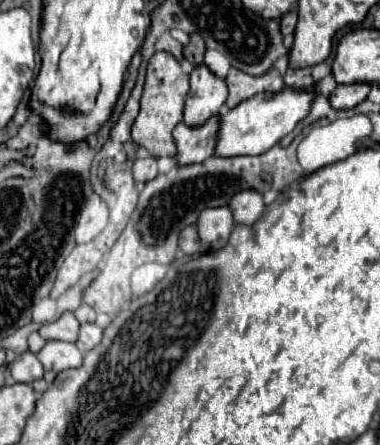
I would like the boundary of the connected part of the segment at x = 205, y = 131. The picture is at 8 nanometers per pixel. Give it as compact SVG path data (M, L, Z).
M211 116L203 126L187 126L179 122L173 130L177 144L177 162L195 164L215 154L215 134L219 130L219 116Z

